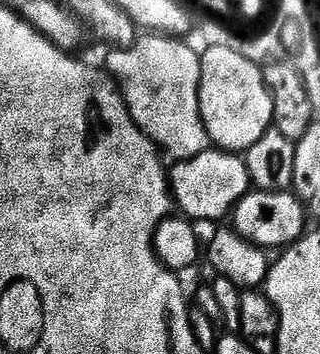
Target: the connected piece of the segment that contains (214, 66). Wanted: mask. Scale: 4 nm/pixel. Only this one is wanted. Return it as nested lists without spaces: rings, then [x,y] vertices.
[[[211,47],[202,54],[201,76],[199,88],[199,102],[201,120],[208,130],[210,141],[218,149],[232,152],[246,152],[265,136],[267,130],[272,129],[275,117],[273,116],[273,100],[263,79],[262,69],[252,59],[247,58],[242,50],[234,51],[231,47]]]

